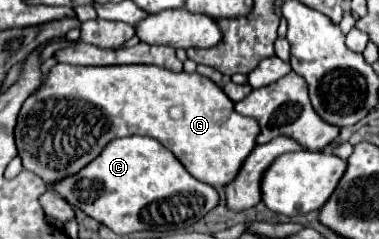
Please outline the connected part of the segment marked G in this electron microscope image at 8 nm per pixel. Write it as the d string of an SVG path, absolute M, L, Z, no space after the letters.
M56 64L50 68L44 84L38 92L26 98L16 120L16 146L22 166L46 184L64 176L76 174L88 162L92 162L102 148L122 136L150 136L168 148L182 166L198 180L210 186L224 186L236 178L240 164L256 146L260 128L256 120L234 112L234 102L224 96L222 88L200 74L172 72L160 66L72 66Z

